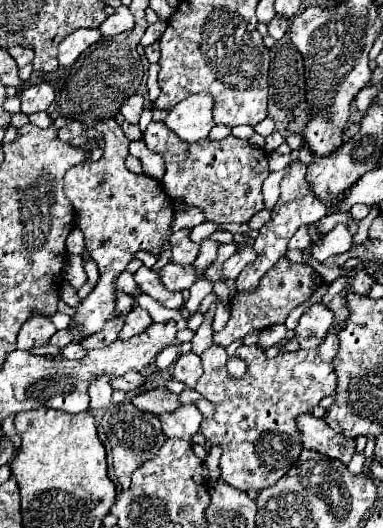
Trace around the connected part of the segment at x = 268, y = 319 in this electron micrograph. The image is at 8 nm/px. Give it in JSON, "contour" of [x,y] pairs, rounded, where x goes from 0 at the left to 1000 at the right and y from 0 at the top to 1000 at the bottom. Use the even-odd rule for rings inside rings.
{"contour":[[[736,483],[726,491],[726,498],[689,517],[689,525],[679,528],[668,547],[611,559],[611,566],[601,570],[601,578],[606,578],[601,604],[580,627],[559,631],[559,650],[595,657],[606,646],[632,642],[642,631],[653,631],[663,623],[695,623],[705,616],[742,612],[752,593],[815,559],[809,536],[815,536],[815,506],[804,506],[794,498],[762,498],[747,483]]]}

